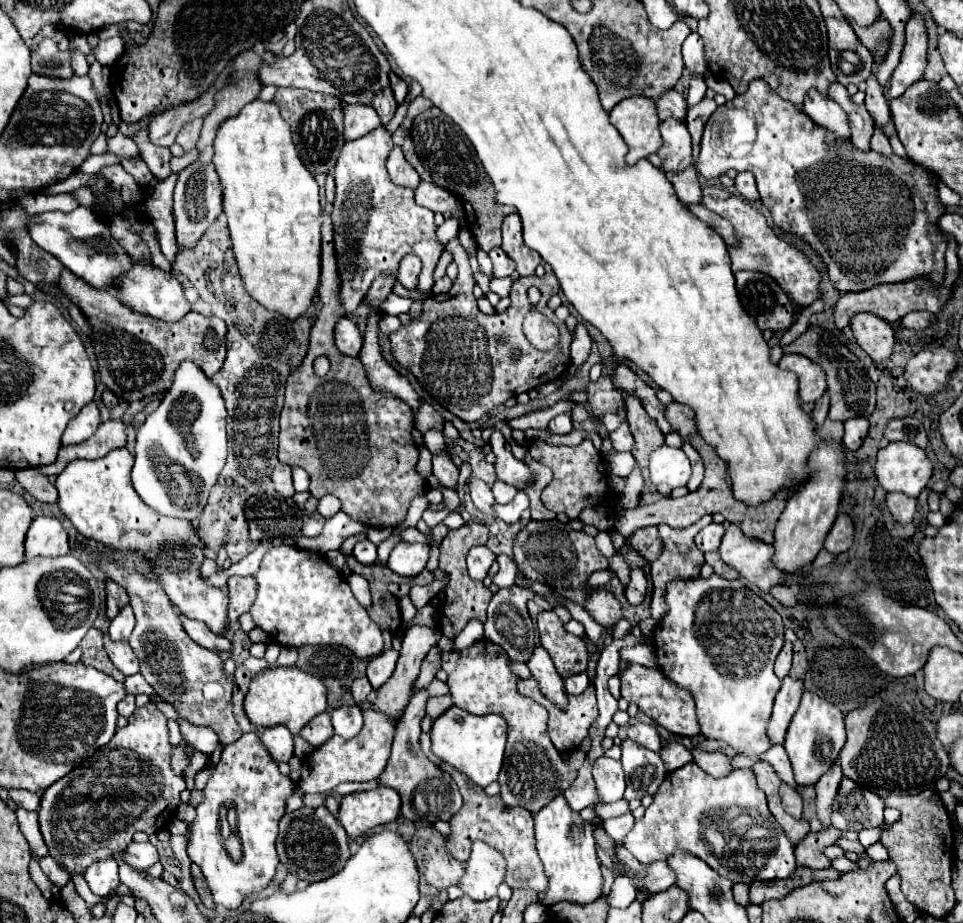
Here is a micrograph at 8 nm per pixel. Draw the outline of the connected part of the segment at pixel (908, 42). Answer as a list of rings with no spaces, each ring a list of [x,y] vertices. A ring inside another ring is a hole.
[[[915,12],[907,20],[907,32],[905,32],[905,48],[901,54],[901,62],[893,72],[889,96],[897,98],[901,96],[913,82],[923,78],[923,70],[927,64],[927,30],[925,20],[919,12]]]

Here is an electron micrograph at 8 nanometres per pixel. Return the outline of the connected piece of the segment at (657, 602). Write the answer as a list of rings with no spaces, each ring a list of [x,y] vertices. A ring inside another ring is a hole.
[[[703,516],[701,520],[697,520],[697,524],[685,528],[685,530],[677,530],[677,528],[671,528],[667,524],[661,524],[659,526],[659,532],[663,528],[663,542],[665,542],[665,550],[663,550],[663,556],[651,566],[650,577],[653,580],[653,600],[651,600],[651,616],[655,620],[661,620],[665,616],[665,608],[663,608],[663,596],[665,596],[665,586],[671,582],[671,580],[691,580],[699,576],[699,568],[705,564],[705,558],[703,558],[703,552],[695,546],[695,534],[705,528],[707,524],[711,524],[713,518],[711,516]]]

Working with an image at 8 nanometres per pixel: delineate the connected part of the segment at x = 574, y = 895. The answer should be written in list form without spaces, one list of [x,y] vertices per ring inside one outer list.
[[[563,796],[549,802],[541,812],[535,814],[535,836],[537,836],[537,852],[543,862],[545,874],[549,878],[549,886],[543,892],[541,904],[553,906],[557,902],[575,902],[575,904],[591,904],[601,896],[601,868],[595,852],[593,828],[585,822],[579,812],[573,812],[569,804],[565,804]]]

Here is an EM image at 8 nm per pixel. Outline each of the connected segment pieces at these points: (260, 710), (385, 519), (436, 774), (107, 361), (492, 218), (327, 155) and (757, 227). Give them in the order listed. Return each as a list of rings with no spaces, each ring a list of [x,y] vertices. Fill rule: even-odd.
[[[267,668],[259,672],[245,696],[245,714],[257,728],[273,728],[277,724],[287,726],[291,734],[299,734],[301,728],[317,714],[327,710],[327,692],[315,676],[301,672],[299,668]]]
[[[329,210],[323,214],[323,256],[321,256],[321,286],[319,298],[323,308],[311,328],[311,346],[303,360],[303,364],[289,374],[287,378],[287,392],[285,392],[285,406],[281,410],[281,432],[279,432],[279,460],[289,466],[299,466],[307,470],[311,476],[309,492],[313,498],[321,498],[325,494],[333,494],[341,500],[343,512],[349,514],[353,520],[365,526],[399,526],[405,516],[411,500],[423,488],[423,478],[415,472],[415,464],[419,460],[419,448],[413,442],[413,412],[411,408],[393,394],[379,392],[371,386],[365,366],[359,358],[349,358],[339,352],[335,342],[325,342],[325,338],[333,338],[335,324],[345,316],[343,302],[339,298],[341,278],[337,268],[335,244],[333,244],[333,220]],[[311,354],[325,354],[331,362],[331,370],[327,376],[319,378],[313,372],[313,358]]]
[[[423,688],[411,696],[411,702],[409,702],[403,718],[396,726],[393,750],[391,750],[391,756],[389,756],[389,762],[383,770],[383,774],[379,776],[379,782],[383,786],[389,786],[399,792],[401,814],[407,820],[413,820],[413,822],[429,820],[433,824],[437,820],[449,822],[455,816],[455,812],[461,810],[463,802],[461,802],[461,794],[459,794],[453,778],[447,772],[443,772],[441,768],[437,768],[421,750],[419,736],[422,732],[421,720],[425,716],[425,702],[427,700],[429,700],[427,688]]]
[[[63,268],[61,272],[59,286],[69,296],[69,300],[85,314],[91,326],[89,342],[97,358],[101,382],[107,390],[115,392],[115,396],[127,402],[165,392],[165,388],[169,388],[169,384],[173,382],[177,364],[181,364],[181,360],[185,358],[193,358],[193,362],[199,364],[207,376],[213,376],[225,360],[227,326],[221,318],[189,312],[177,322],[153,320],[151,316],[141,316],[129,310],[115,296],[103,292],[101,288],[93,288],[67,268]]]
[[[431,108],[421,112],[413,118],[411,126],[411,138],[415,144],[415,150],[425,166],[427,172],[435,178],[435,182],[453,194],[459,196],[463,208],[465,208],[465,220],[467,226],[481,250],[489,252],[495,246],[501,246],[501,222],[507,214],[515,212],[513,206],[503,206],[495,200],[495,188],[489,180],[487,172],[483,170],[483,164],[479,162],[473,144],[467,140],[463,130],[439,108]]]
[[[277,88],[273,102],[279,106],[281,116],[291,126],[293,144],[299,152],[301,162],[311,174],[327,174],[335,168],[337,156],[341,146],[345,144],[343,134],[343,116],[341,116],[341,102],[335,96],[301,90],[301,88]]]
[[[709,186],[709,188],[703,190],[703,206],[709,208],[711,212],[723,216],[725,220],[729,220],[733,224],[733,228],[737,230],[739,246],[737,248],[729,248],[731,262],[733,262],[733,272],[737,272],[737,270],[759,270],[759,272],[765,272],[765,274],[777,278],[779,280],[777,284],[781,284],[781,288],[799,306],[809,306],[811,302],[815,302],[819,298],[821,276],[819,276],[817,268],[809,262],[809,258],[803,252],[799,252],[797,248],[789,246],[787,242],[783,242],[769,228],[765,216],[761,212],[757,212],[755,208],[751,208],[749,202],[741,200],[739,196],[731,194],[725,188]]]

